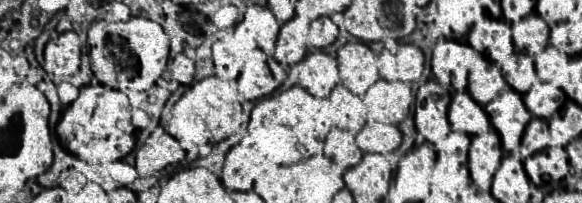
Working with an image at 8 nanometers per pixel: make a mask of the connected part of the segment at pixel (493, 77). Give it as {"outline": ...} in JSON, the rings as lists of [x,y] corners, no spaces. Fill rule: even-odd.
{"outline":[[[476,60],[476,64],[472,66],[472,70],[468,74],[470,96],[480,104],[488,104],[502,90],[504,90],[504,82],[502,82],[498,70],[494,68],[494,64],[490,64],[486,60]]]}

